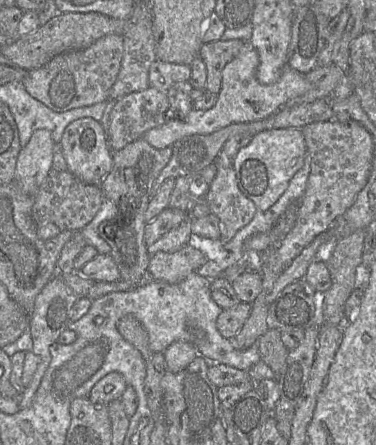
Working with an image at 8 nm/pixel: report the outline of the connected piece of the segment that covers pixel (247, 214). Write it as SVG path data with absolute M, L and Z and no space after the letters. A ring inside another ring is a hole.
M220 152L213 163L217 167L217 175L204 201L209 207L210 214L219 218L219 239L226 243L252 220L257 207L239 189L232 161Z

